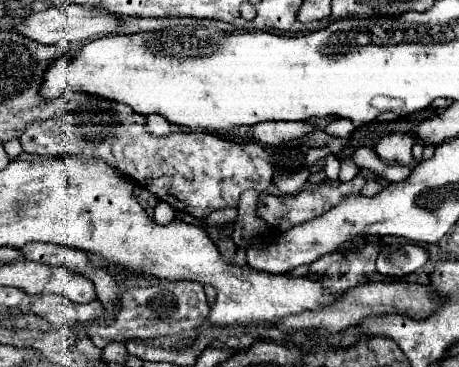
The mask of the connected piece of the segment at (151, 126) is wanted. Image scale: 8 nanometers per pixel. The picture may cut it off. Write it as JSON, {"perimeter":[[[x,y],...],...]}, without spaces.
{"perimeter":[[[148,115],[148,119],[146,119],[146,131],[150,131],[150,135],[162,137],[162,135],[176,133],[176,131],[170,131],[170,129],[174,129],[174,127],[170,123],[166,123],[166,119],[162,119],[160,115]]]}

